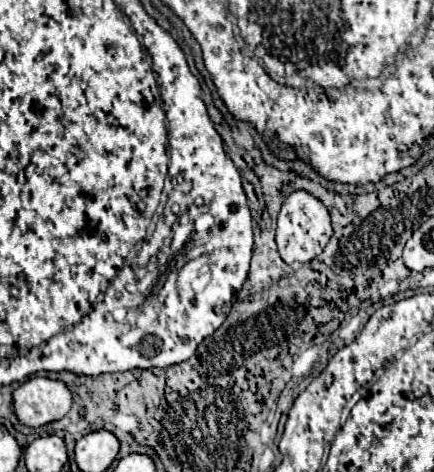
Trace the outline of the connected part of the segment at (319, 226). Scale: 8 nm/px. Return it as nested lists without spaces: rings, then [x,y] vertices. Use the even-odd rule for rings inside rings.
[[[294,190],[282,204],[282,210],[278,214],[278,228],[276,228],[276,244],[282,260],[286,264],[294,262],[310,262],[316,258],[324,246],[328,244],[332,236],[332,224],[330,224],[330,212],[328,208],[310,192],[306,190]]]

